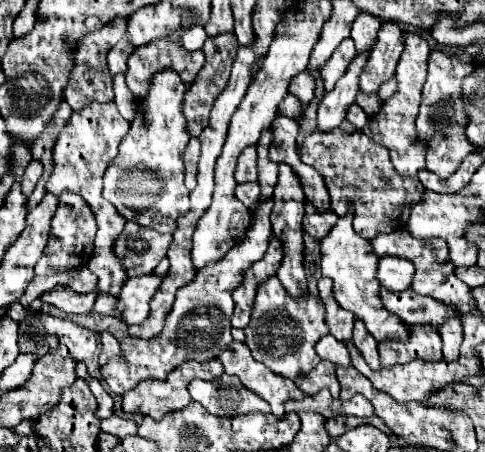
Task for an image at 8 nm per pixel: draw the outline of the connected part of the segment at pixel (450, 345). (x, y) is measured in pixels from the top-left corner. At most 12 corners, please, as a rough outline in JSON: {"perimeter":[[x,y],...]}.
{"perimeter":[[445,320],[439,328],[447,362],[459,358],[463,342],[461,320]]}

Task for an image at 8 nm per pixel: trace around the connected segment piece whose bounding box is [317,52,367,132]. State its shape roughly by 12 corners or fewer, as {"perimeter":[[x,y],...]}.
{"perimeter":[[367,52],[319,102],[317,128],[331,132],[347,118]]}

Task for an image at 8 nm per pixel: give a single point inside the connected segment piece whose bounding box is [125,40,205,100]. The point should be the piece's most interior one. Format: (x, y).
(146, 60)

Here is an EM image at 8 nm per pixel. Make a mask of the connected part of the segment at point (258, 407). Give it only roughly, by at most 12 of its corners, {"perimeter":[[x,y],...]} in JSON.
{"perimeter":[[193,380],[189,394],[215,416],[269,414],[243,386]]}

